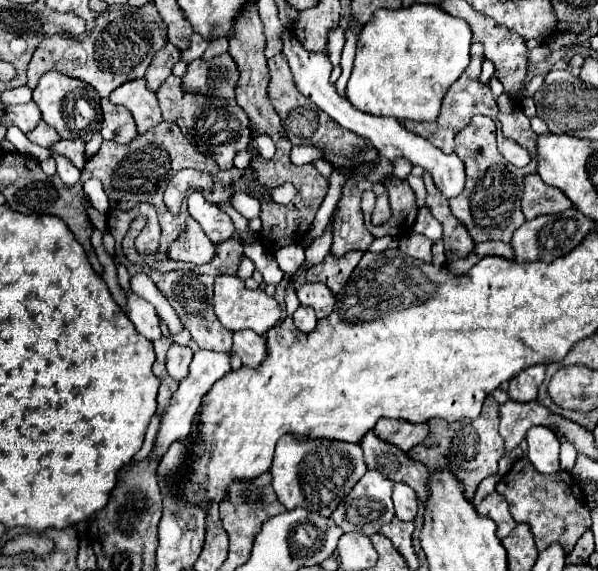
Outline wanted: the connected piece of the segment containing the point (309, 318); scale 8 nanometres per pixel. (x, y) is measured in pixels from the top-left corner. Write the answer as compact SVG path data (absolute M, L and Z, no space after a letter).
M298 307L294 313L292 313L292 319L294 319L294 325L304 331L304 333L310 333L314 327L316 327L316 315L314 315L314 309L308 309L308 307Z

